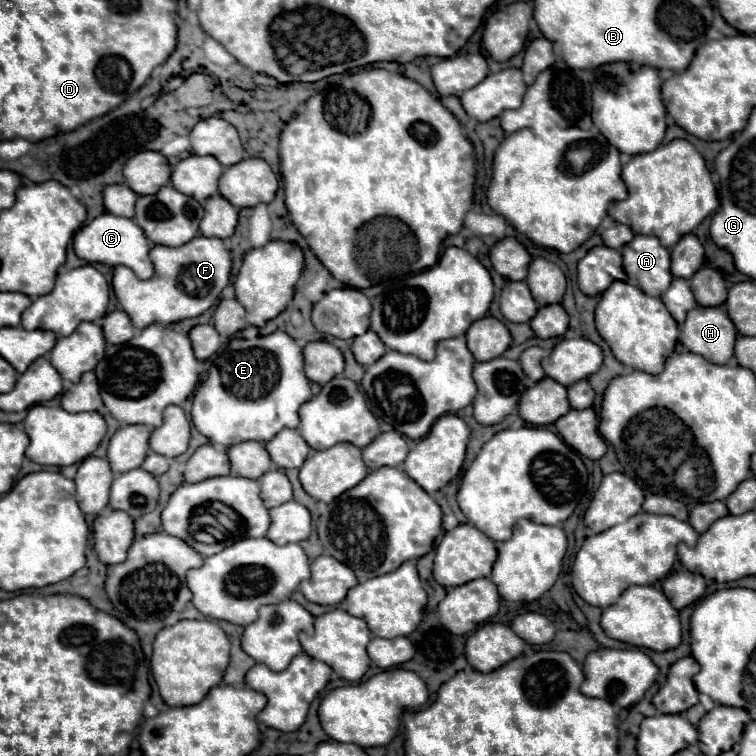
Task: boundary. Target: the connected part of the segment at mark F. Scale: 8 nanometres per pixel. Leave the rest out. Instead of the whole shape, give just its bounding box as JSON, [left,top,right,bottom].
[113,236,231,330]

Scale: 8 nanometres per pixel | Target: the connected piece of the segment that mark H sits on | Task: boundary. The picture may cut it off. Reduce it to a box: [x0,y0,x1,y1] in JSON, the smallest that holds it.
[681,306,737,364]

